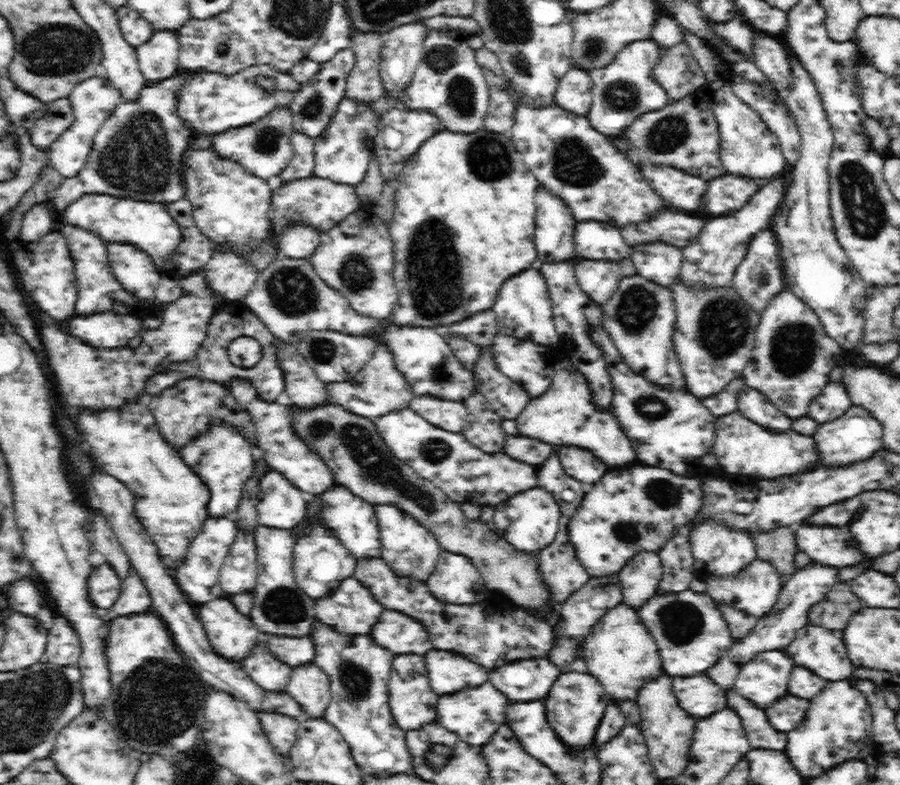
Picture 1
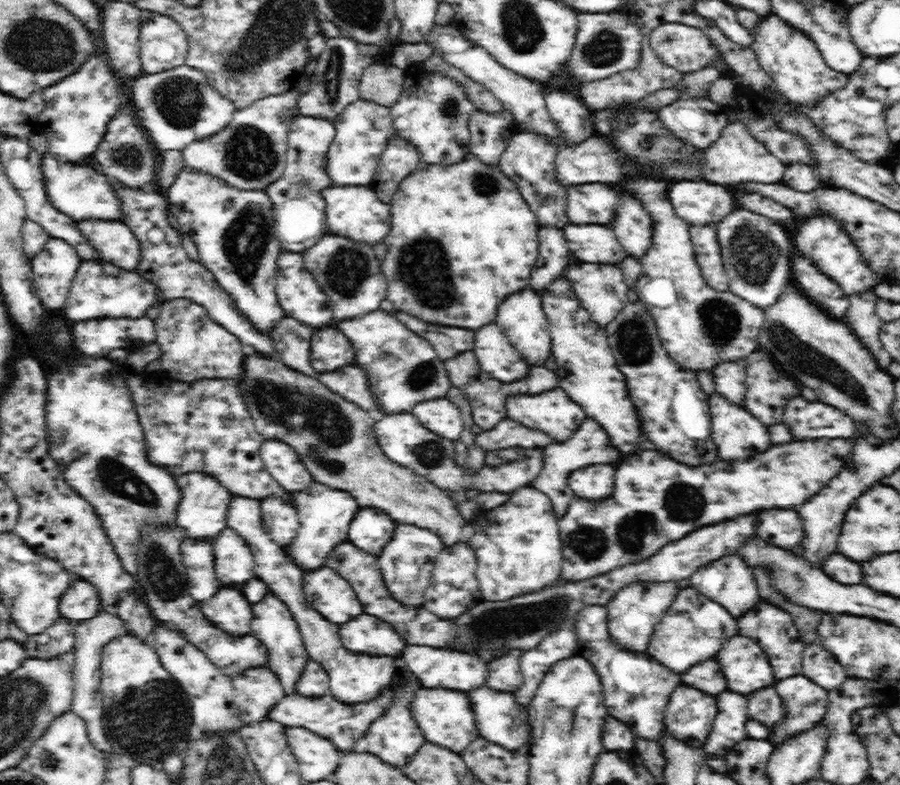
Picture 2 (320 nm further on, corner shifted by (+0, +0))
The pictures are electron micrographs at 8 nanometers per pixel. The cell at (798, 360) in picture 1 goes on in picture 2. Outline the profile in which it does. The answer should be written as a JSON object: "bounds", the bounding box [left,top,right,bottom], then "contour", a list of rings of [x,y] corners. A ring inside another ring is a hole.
{"bounds":[741,350,800,425],"contour":[[[756,350],[746,358],[746,395],[741,406],[758,418],[762,424],[775,425],[782,423],[782,414],[785,406],[794,398],[800,397],[800,386],[796,386],[792,380],[788,380],[782,372],[776,370],[776,364],[764,350]]]}

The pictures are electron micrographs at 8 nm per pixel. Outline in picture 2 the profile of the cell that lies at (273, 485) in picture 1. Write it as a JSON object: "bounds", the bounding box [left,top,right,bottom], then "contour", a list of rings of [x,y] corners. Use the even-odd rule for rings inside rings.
{"bounds":[259,497,299,547],"contour":[[[265,497],[259,501],[263,527],[270,539],[281,547],[287,547],[297,536],[299,516],[288,498]]]}

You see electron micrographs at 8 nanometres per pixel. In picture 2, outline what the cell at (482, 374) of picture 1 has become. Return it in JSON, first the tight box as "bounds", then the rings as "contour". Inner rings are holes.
{"bounds":[505,387,588,442],"contour":[[[559,387],[536,396],[508,397],[505,403],[508,417],[526,425],[526,428],[542,428],[542,432],[546,432],[548,436],[554,436],[556,442],[564,442],[564,440],[572,438],[580,424],[588,417],[587,412],[572,401],[567,393]]]}

